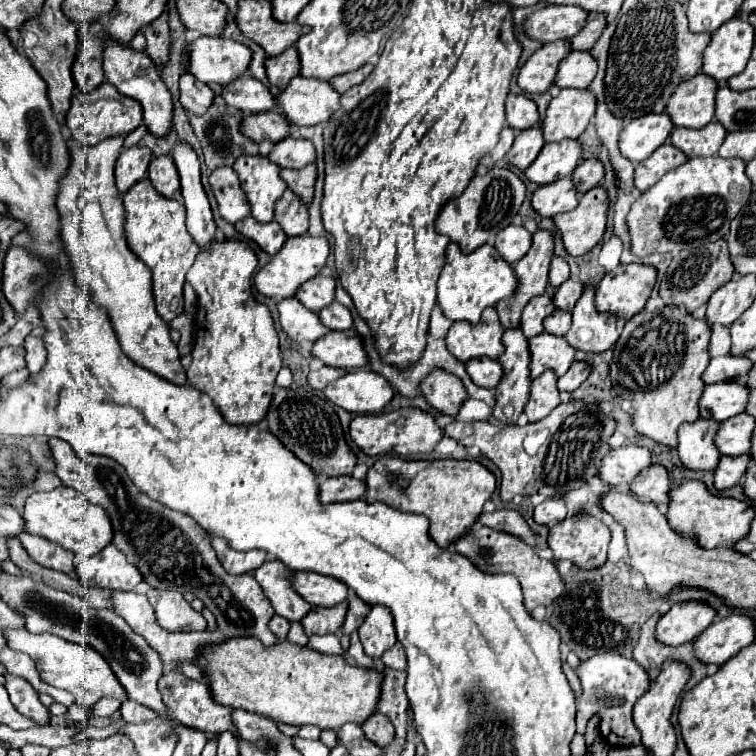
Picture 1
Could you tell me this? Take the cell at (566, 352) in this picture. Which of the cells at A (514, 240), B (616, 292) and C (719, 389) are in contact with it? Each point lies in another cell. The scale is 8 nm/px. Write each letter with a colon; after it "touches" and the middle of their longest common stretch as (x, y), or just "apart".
A: apart
B: apart
C: apart

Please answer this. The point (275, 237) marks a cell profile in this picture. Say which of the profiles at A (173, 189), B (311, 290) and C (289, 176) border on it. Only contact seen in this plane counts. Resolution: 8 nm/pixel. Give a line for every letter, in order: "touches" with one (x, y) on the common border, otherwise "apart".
A: apart
B: apart
C: apart

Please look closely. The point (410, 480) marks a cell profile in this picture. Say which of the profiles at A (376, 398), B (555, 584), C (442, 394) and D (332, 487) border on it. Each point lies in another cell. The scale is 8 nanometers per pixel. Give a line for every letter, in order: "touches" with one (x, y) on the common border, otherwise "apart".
A: apart
B: touches (462, 534)
C: apart
D: touches (365, 488)

